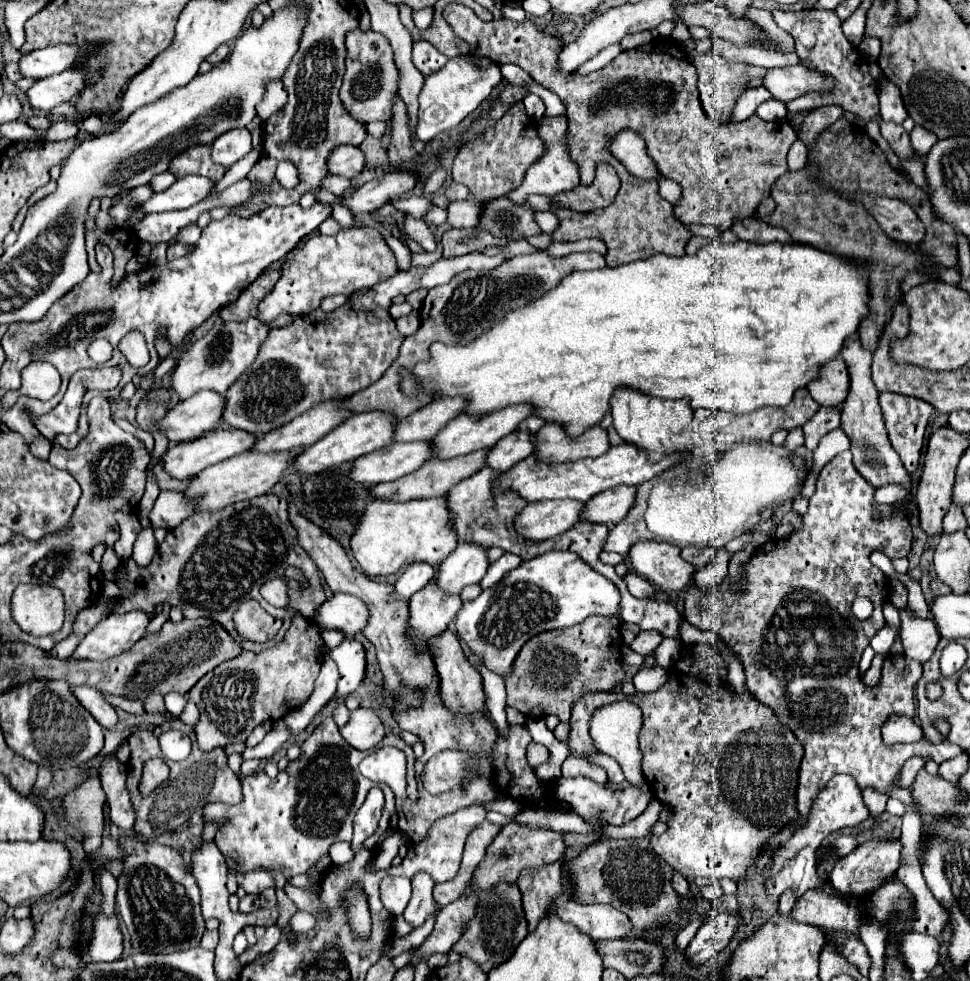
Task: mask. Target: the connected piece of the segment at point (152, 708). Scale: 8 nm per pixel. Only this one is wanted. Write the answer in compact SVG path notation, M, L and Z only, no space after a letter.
M152 694L146 702L146 712L150 712L150 714L164 712L164 698L160 694Z

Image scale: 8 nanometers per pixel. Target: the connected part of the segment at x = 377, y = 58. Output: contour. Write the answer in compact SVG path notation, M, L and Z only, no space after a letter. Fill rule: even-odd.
M358 28L352 30L346 36L346 48L348 48L348 58L346 58L346 74L344 74L344 84L340 88L340 100L348 114L354 120L360 120L362 124L368 124L372 120L390 120L392 112L392 100L398 92L398 70L392 60L392 48L388 40L378 34L378 32L360 32Z

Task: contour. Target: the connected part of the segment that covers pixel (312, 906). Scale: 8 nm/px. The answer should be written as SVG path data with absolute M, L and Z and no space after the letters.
M286 878L284 892L298 906L298 910L304 910L304 912L310 912L310 914L316 912L316 908L318 908L318 894L314 890L296 888L296 886L290 884L290 878Z

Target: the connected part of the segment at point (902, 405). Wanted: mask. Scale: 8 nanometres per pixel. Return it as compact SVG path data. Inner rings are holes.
M882 392L880 394L880 406L884 414L884 424L890 436L890 442L894 450L900 454L900 460L904 468L914 474L918 470L922 446L924 446L924 432L928 426L928 418L932 416L934 408L932 404L924 404L924 400L916 400L914 396L896 396L894 392Z

